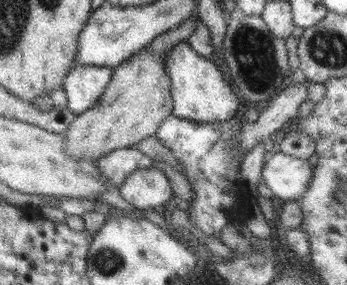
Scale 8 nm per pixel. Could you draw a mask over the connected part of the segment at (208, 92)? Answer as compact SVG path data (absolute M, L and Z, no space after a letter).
M189 39L180 41L169 50L169 53L168 71L173 80L175 116L191 121L211 123L211 121L227 121L237 114L237 107L241 102L237 101L223 73L215 67L216 63L197 53L189 43Z

